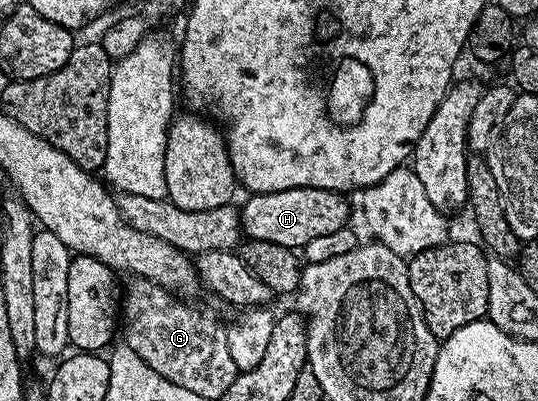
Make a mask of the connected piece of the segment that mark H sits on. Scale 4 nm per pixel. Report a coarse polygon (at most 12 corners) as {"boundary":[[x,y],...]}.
{"boundary":[[340,191],[248,196],[249,239],[304,249],[350,222]]}

